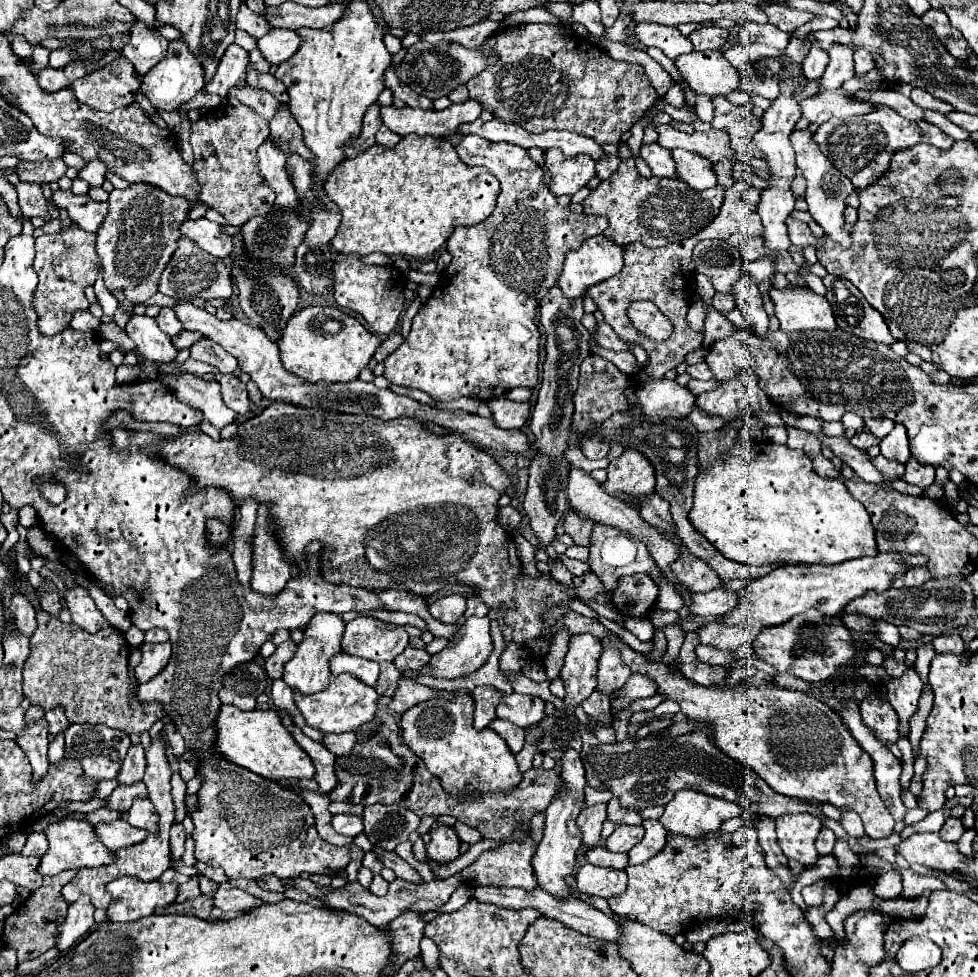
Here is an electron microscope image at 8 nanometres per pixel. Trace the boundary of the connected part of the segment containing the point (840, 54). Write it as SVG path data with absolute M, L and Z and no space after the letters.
M832 47L828 49L830 55L830 63L824 71L824 75L820 77L818 85L822 89L838 89L842 87L844 81L854 77L854 59L852 59L852 51L848 47Z

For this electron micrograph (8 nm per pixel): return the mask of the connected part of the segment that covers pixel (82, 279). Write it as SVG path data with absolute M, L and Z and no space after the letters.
M72 225L68 231L56 235L42 235L36 239L36 259L34 271L38 271L38 289L34 295L34 307L38 313L38 327L42 335L56 335L66 329L76 311L88 311L88 299L84 289L96 281L96 263L98 255L94 251L94 233L80 231Z

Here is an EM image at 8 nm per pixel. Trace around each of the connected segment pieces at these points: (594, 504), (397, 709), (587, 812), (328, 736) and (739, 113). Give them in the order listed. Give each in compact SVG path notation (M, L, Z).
M570 465L570 473L568 473L568 503L570 503L570 509L572 509L580 519L588 519L588 521L592 521L594 525L604 523L604 525L610 525L610 527L618 527L620 531L626 531L626 533L630 533L632 537L636 537L638 541L642 541L642 543L648 547L650 555L654 557L658 569L668 577L668 565L672 565L672 561L678 559L680 549L678 549L674 543L670 543L668 539L664 539L662 533L656 531L656 527L644 523L644 521L640 519L640 515L638 515L636 509L632 509L632 507L628 507L624 501L608 495L608 493L600 487L600 483L598 483L596 479L592 479L586 471L582 471L582 469L574 467L574 465Z
M400 677L400 679L398 679L398 689L396 689L396 693L394 693L388 709L400 715L400 713L404 713L408 707L412 707L412 705L416 705L416 703L420 703L420 701L424 701L424 699L436 697L436 695L440 695L440 697L452 697L452 691L432 691L432 689L428 689L428 687L424 687L424 685L418 685L418 683L412 681L412 679Z
M600 803L600 805L594 805L594 807L584 807L584 811L580 813L578 827L584 833L582 841L584 841L586 847L600 843L602 823L606 821L606 807L608 807L608 803Z
M324 733L322 735L322 745L334 755L348 755L354 743L356 743L354 733Z
M722 97L712 99L714 105L714 119L712 119L712 129L726 131L730 137L730 147L738 155L750 155L756 159L764 159L762 151L752 145L754 135L762 127L762 119L756 119L750 107L744 105L734 105Z

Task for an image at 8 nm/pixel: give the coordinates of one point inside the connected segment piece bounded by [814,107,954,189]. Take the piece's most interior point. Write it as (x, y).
(860, 148)

